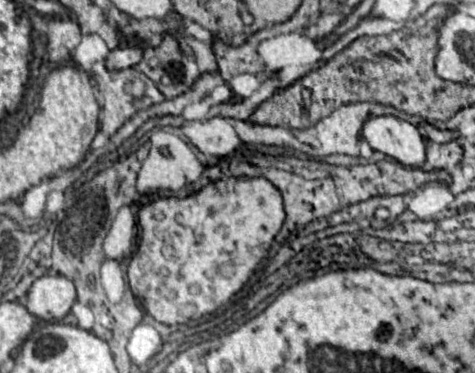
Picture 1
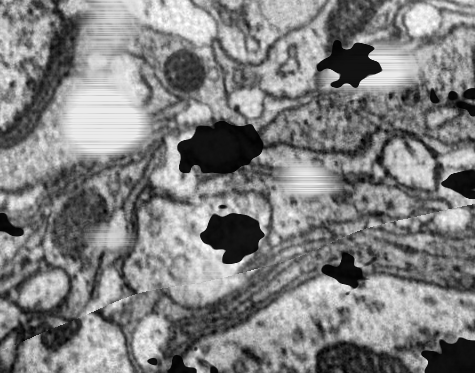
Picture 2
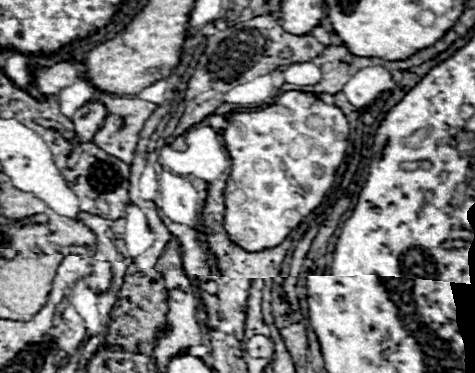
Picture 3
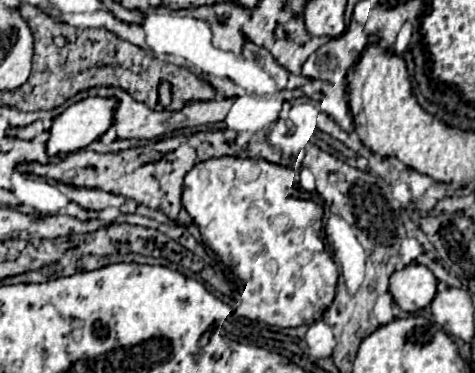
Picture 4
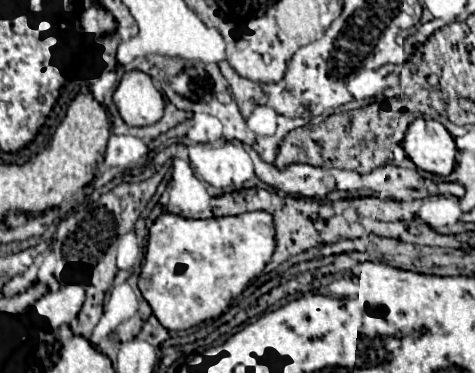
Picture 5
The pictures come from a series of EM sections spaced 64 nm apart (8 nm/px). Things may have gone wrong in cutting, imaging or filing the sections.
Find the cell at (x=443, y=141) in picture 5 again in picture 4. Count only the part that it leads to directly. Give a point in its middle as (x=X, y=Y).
(x=84, y=122)

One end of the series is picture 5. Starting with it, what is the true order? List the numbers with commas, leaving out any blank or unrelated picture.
5, 2, 3, 1, 4

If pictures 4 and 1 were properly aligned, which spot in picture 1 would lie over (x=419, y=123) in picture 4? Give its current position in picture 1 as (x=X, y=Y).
(x=31, y=130)

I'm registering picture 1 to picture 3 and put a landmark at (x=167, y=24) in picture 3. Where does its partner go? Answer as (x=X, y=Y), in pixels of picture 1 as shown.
(x=39, y=167)

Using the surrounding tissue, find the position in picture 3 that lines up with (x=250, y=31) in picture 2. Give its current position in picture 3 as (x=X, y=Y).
(x=74, y=248)

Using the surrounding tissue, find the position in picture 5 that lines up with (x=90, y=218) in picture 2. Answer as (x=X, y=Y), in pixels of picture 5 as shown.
(x=101, y=231)

